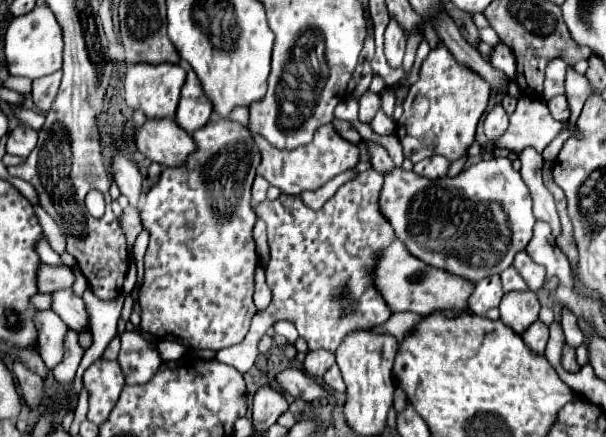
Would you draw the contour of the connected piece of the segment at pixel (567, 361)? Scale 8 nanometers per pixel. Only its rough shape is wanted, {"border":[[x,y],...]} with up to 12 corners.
{"border":[[563,347],[561,365],[565,371],[581,369],[575,347]]}

